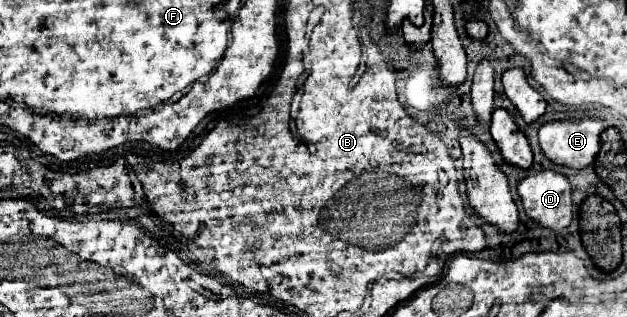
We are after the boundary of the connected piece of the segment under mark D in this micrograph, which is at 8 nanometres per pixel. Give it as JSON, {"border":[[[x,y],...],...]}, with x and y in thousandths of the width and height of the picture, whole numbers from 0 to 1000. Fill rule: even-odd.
{"border":[[[860,539],[837,558],[825,590],[834,659],[860,716],[895,729],[914,685],[907,571],[888,539]]]}

